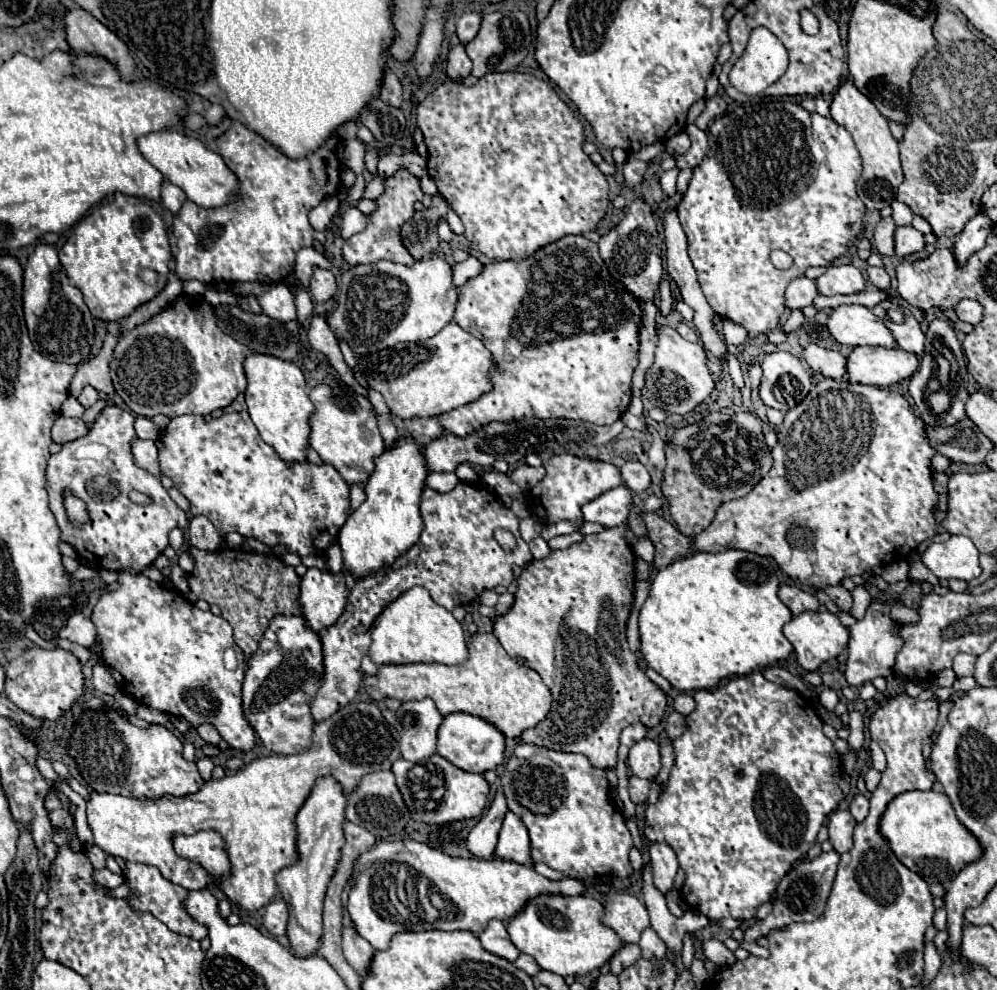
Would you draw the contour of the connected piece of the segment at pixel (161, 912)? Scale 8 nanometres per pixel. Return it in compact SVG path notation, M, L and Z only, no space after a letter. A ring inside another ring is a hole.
M127 861L125 871L123 871L123 879L125 879L125 883L131 889L131 895L129 895L127 903L135 911L151 913L153 917L163 921L171 931L187 935L187 937L193 937L193 939L205 939L209 935L209 931L205 931L205 927L201 927L201 923L197 923L195 919L189 919L189 915L185 915L185 907L181 907L181 899L185 899L185 889L181 885L165 881L157 867L151 867L151 865L145 865L145 863L129 863Z

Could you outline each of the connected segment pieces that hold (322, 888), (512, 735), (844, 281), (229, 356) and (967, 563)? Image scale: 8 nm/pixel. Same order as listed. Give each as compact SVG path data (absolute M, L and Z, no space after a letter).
M333 775L317 777L309 797L305 799L305 803L295 815L297 863L283 867L275 875L277 891L289 905L289 923L287 923L289 947L293 955L297 955L299 959L317 955L321 947L323 899L329 879L337 869L337 859L341 859L341 847L345 845L345 833L343 833L345 801L347 797L343 793L343 787L337 783L337 779L333 779Z
M475 633L467 641L469 659L461 665L441 665L441 663L409 663L409 665L381 665L375 675L363 675L363 689L369 695L369 701L385 701L387 697L395 697L399 701L421 701L425 697L431 697L437 705L437 711L441 715L451 713L469 713L477 715L481 719L489 719L497 731L501 731L507 739L517 739L525 729L535 727L539 721L545 719L545 715L551 709L551 693L547 685L541 681L539 673L533 669L525 669L517 661L513 661L505 649L501 647L499 639L493 633Z
M831 265L821 277L815 279L815 283L817 291L827 297L859 293L865 289L865 279L855 265L841 265L841 267Z
M179 295L171 305L151 317L147 323L119 335L109 367L115 391L133 415L149 419L155 415L165 415L173 419L185 413L209 415L215 409L225 409L231 405L231 401L245 391L247 381L243 373L243 361L249 353L251 351L243 343L235 341L219 329L211 303L207 303L203 297Z
M953 535L943 543L931 543L921 555L921 561L937 579L969 581L981 573L979 551L963 535Z

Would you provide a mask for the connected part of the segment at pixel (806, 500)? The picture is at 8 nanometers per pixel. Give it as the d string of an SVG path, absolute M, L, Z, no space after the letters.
M823 379L811 389L811 393L795 409L785 413L785 421L775 431L777 431L777 445L771 451L771 455L773 455L771 471L745 497L727 501L717 509L713 523L693 539L695 551L719 553L719 551L725 551L725 549L743 549L743 551L751 551L751 553L757 553L757 555L769 555L777 561L777 565L785 565L791 559L791 551L795 547L799 547L807 553L809 563L813 565L813 575L809 577L809 585L823 589L827 585L841 583L845 577L861 575L865 571L871 573L875 567L885 567L885 565L891 565L895 561L901 561L921 541L931 539L935 535L933 507L937 505L937 493L933 489L933 477L931 477L931 457L935 455L935 449L929 445L927 437L923 435L923 421L913 415L909 403L899 393L861 385L861 383Z

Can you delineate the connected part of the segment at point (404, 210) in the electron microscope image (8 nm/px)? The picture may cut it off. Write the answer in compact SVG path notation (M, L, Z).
M399 171L395 177L385 179L385 193L377 199L377 211L369 217L369 223L365 227L365 231L355 233L353 237L349 237L343 243L343 257L349 265L361 265L361 263L375 263L381 259L387 261L397 261L397 263L405 263L405 265L413 265L415 259L407 253L407 249L401 243L401 235L399 229L401 225L413 217L415 209L415 201L423 199L423 191L419 187L419 179L413 177L407 171Z

